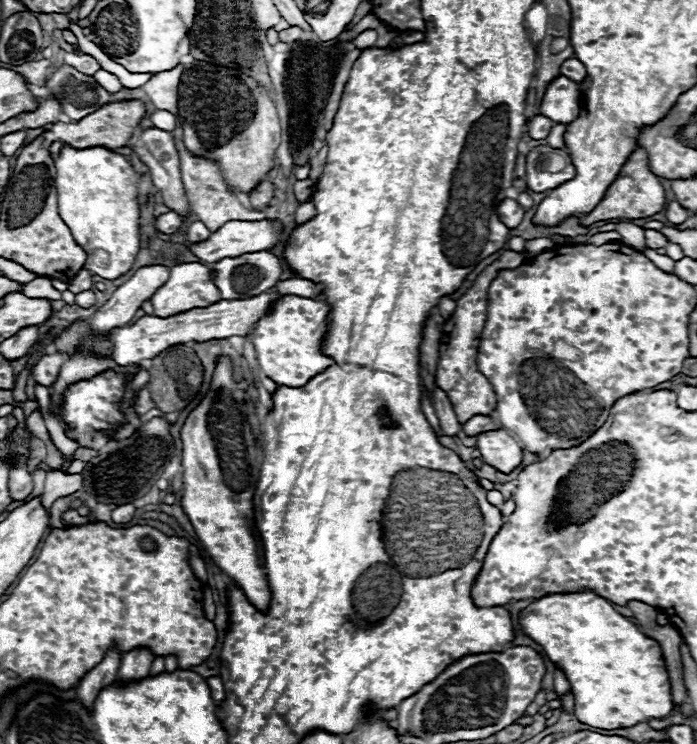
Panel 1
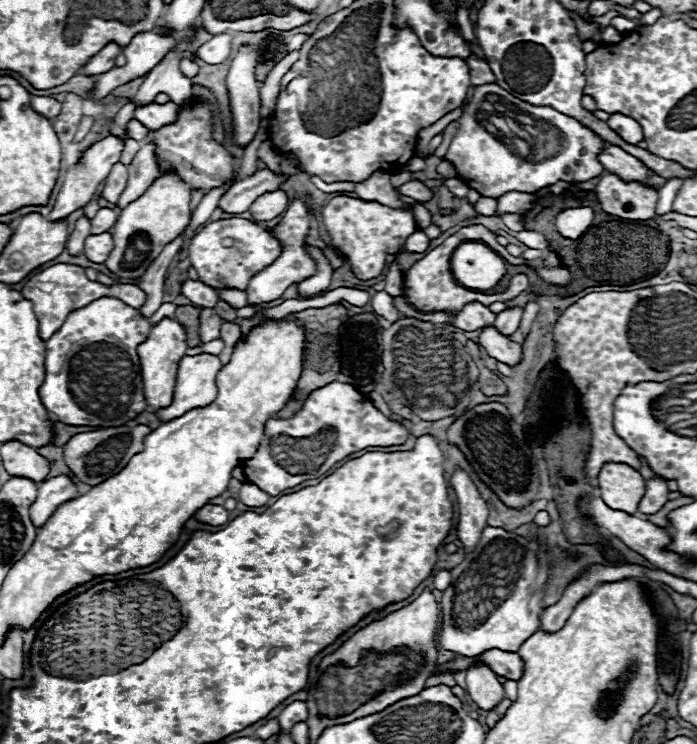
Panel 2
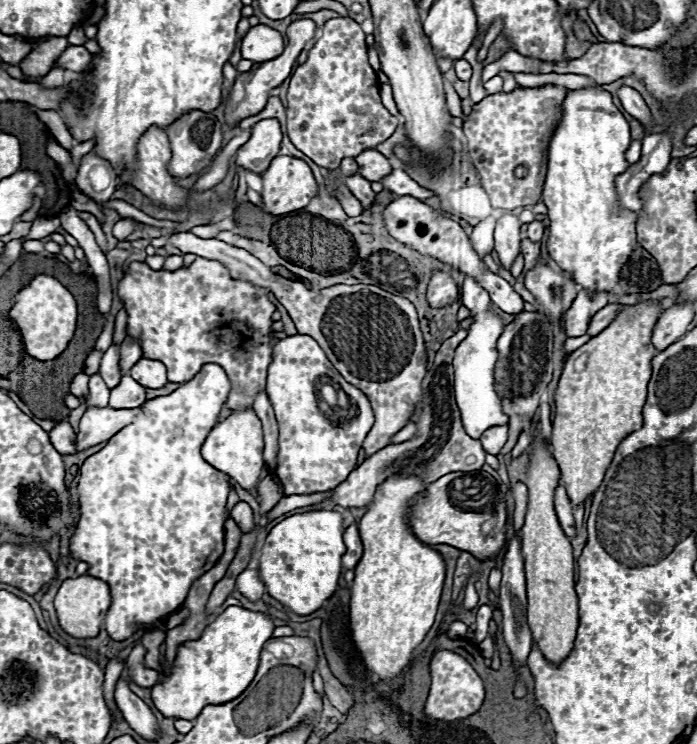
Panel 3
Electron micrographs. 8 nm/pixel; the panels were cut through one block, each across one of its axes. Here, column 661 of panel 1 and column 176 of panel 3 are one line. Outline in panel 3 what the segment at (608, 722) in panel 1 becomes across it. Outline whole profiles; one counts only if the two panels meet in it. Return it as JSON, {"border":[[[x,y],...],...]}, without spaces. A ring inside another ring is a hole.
{"border":[[[228,606],[212,624],[208,624],[198,640],[188,640],[178,646],[176,658],[170,672],[164,672],[160,645],[165,640],[165,632],[153,630],[142,636],[146,648],[146,666],[158,672],[158,684],[152,686],[152,702],[166,718],[194,720],[204,704],[224,704],[234,700],[248,688],[252,676],[256,674],[260,662],[260,648],[272,638],[274,624],[270,616],[262,612],[250,612],[240,606]]]}

